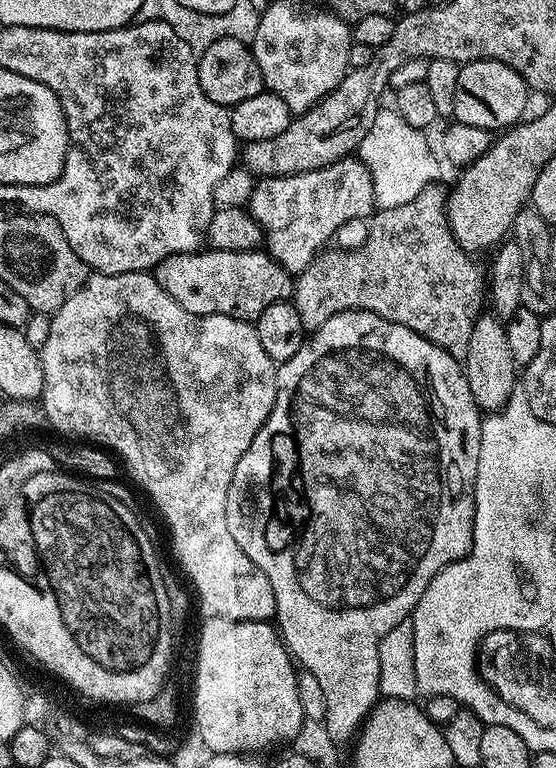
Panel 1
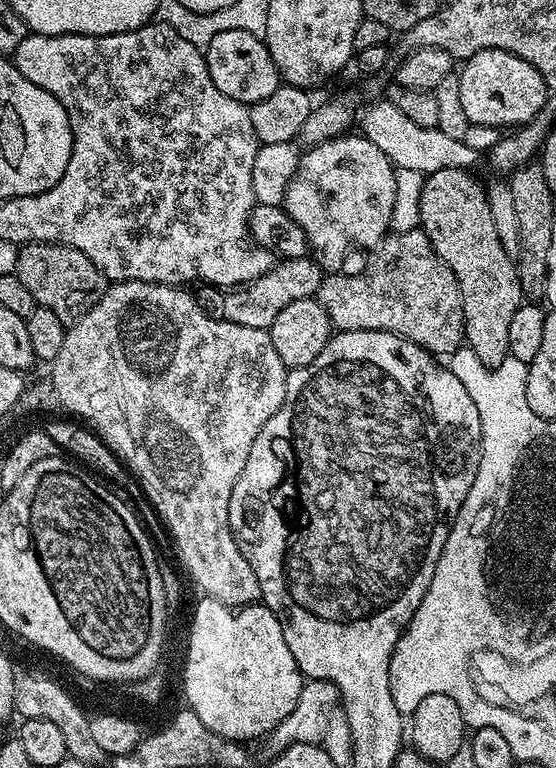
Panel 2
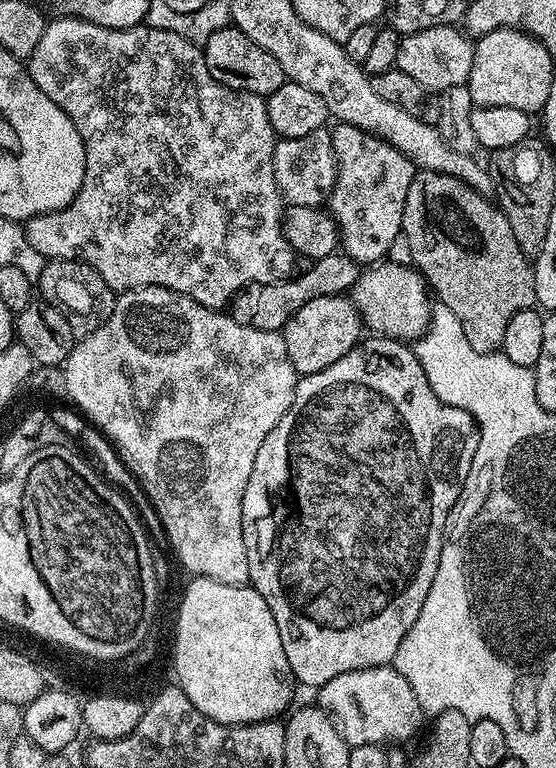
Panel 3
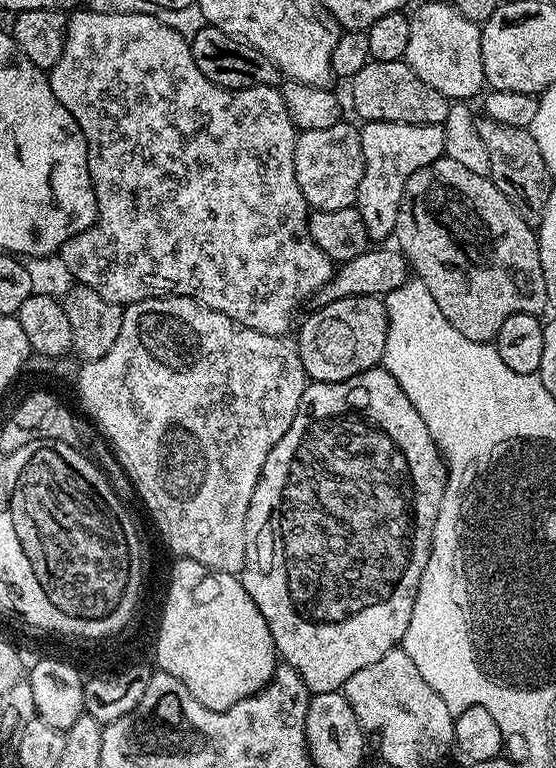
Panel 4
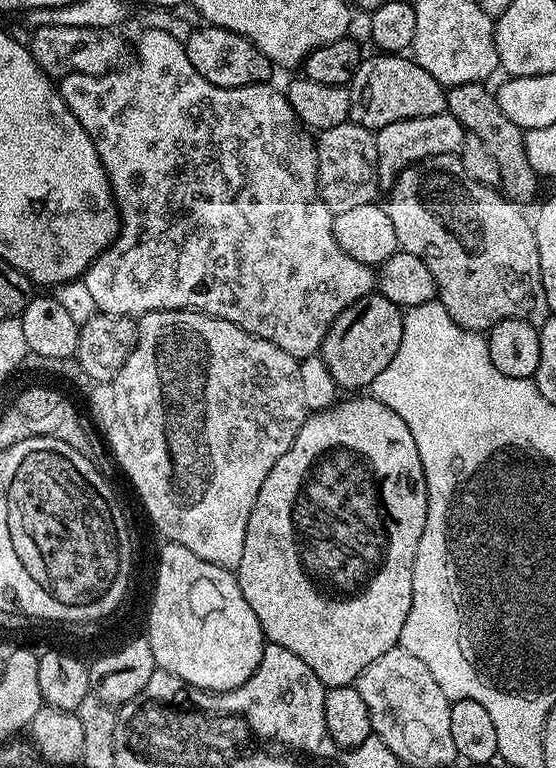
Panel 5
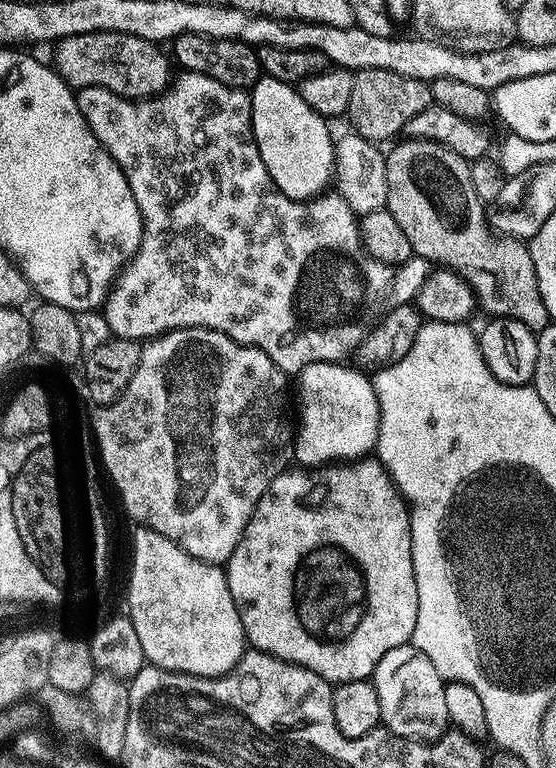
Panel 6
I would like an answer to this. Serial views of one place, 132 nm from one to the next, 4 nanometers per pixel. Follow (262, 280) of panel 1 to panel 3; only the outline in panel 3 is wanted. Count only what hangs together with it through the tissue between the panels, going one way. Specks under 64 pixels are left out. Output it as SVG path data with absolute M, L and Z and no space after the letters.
M340 250L330 253L328 257L311 261L307 266L309 268L305 272L297 271L287 280L261 284L255 289L256 301L252 304L252 317L250 317L253 328L267 332L280 332L286 326L288 319L298 310L302 310L302 306L306 306L306 302L314 302L314 298L351 293L354 282L360 277L362 271L361 265L345 256Z

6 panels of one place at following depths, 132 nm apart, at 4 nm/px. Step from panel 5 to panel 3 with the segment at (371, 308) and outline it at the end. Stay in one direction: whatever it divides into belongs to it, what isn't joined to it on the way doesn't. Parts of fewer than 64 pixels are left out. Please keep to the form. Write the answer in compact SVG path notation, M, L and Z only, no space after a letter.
M347 295L314 298L314 302L306 302L302 310L288 319L282 335L286 342L286 354L290 354L294 370L300 376L309 376L318 374L318 370L326 370L326 366L334 366L338 358L360 343L362 321Z

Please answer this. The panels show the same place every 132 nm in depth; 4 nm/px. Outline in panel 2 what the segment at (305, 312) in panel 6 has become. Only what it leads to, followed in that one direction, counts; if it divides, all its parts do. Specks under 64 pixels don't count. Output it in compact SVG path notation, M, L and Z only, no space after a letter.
M149 22L138 30L119 32L109 36L38 36L25 35L14 54L17 70L34 86L42 86L68 111L69 117L96 116L96 128L84 128L75 133L72 141L70 162L50 190L33 196L23 196L7 201L6 208L12 211L8 224L16 232L32 232L31 239L42 244L68 244L74 250L82 250L94 266L104 275L105 281L137 280L151 284L171 284L173 286L192 286L195 280L213 284L216 288L232 290L237 286L249 284L254 278L266 274L274 263L273 253L260 248L251 236L249 220L257 205L253 185L254 158L257 157L261 142L254 134L254 122L250 122L249 105L222 94L210 78L210 70L204 61L203 51L186 42L168 24Z

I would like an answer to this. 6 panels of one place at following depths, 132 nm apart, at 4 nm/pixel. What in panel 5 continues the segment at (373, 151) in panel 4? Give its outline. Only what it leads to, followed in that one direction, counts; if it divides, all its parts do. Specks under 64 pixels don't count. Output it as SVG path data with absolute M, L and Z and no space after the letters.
M447 110L434 114L430 118L410 118L402 122L390 122L390 126L375 129L377 158L375 176L379 187L391 189L392 185L411 164L420 164L431 156L448 156L459 153L464 147L464 127Z

